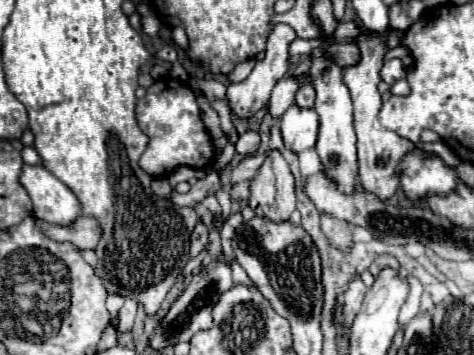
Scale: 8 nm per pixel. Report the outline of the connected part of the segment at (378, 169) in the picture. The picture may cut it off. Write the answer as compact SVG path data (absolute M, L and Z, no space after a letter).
M360 35L358 37L358 47L362 47L362 59L360 63L356 63L354 67L348 67L344 71L344 85L350 91L352 103L354 103L354 111L356 111L355 133L358 135L358 165L360 165L360 185L364 191L374 193L380 201L388 201L396 191L398 191L398 175L396 175L396 167L402 161L402 155L406 155L406 151L414 149L414 143L410 143L408 139L402 139L400 135L384 129L378 123L378 113L382 109L382 97L378 91L378 83L380 83L380 69L384 65L384 53L386 53L386 45L384 45L384 37L386 35Z

